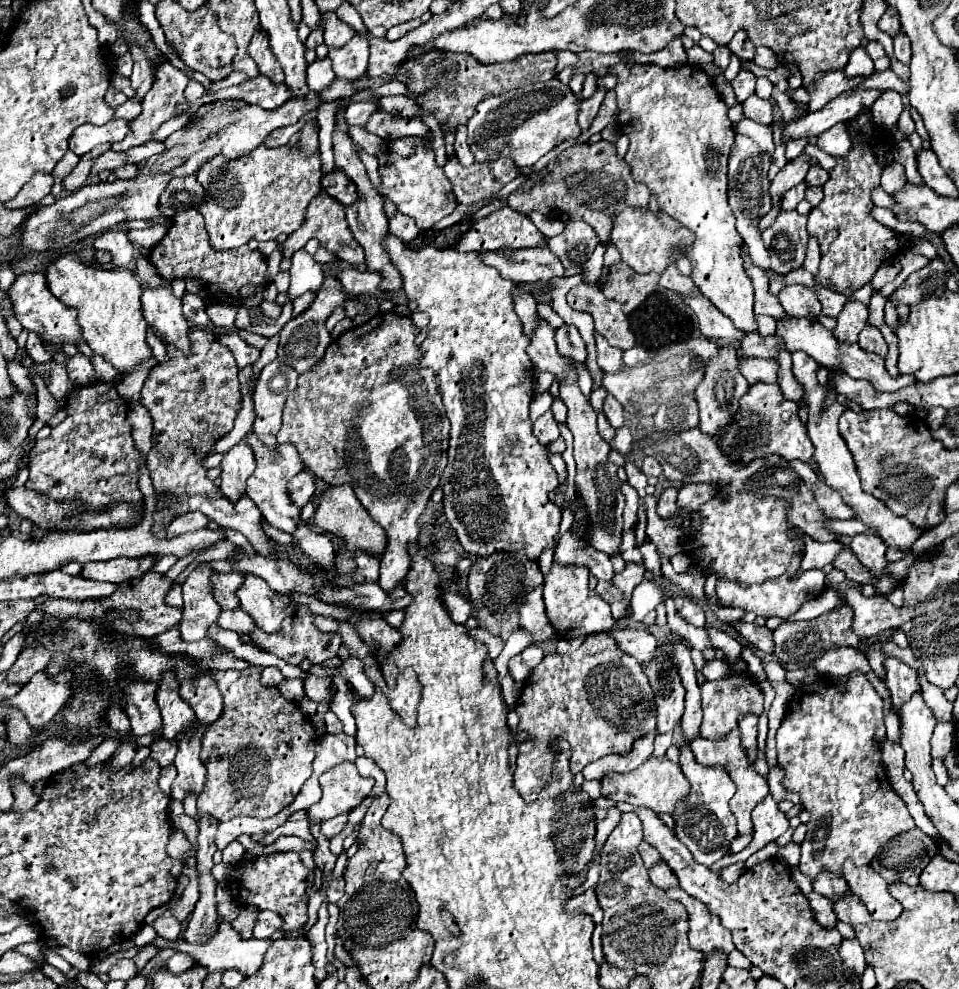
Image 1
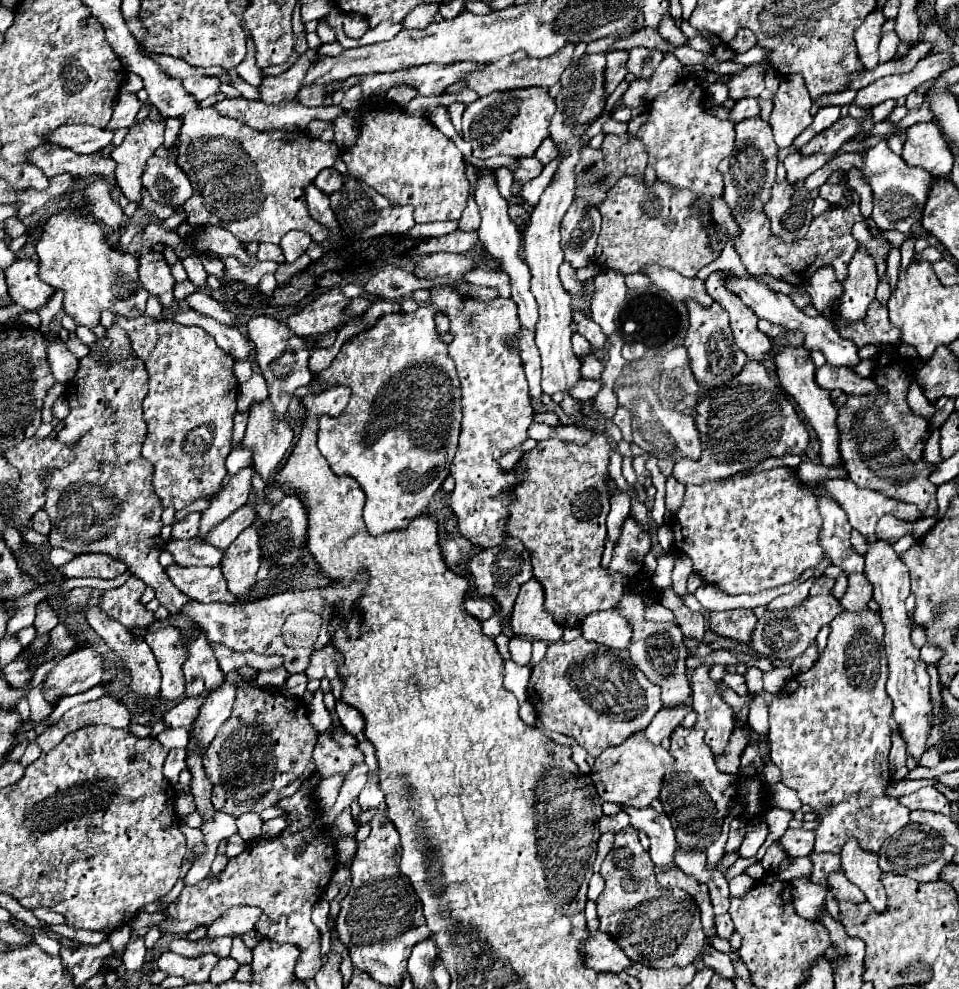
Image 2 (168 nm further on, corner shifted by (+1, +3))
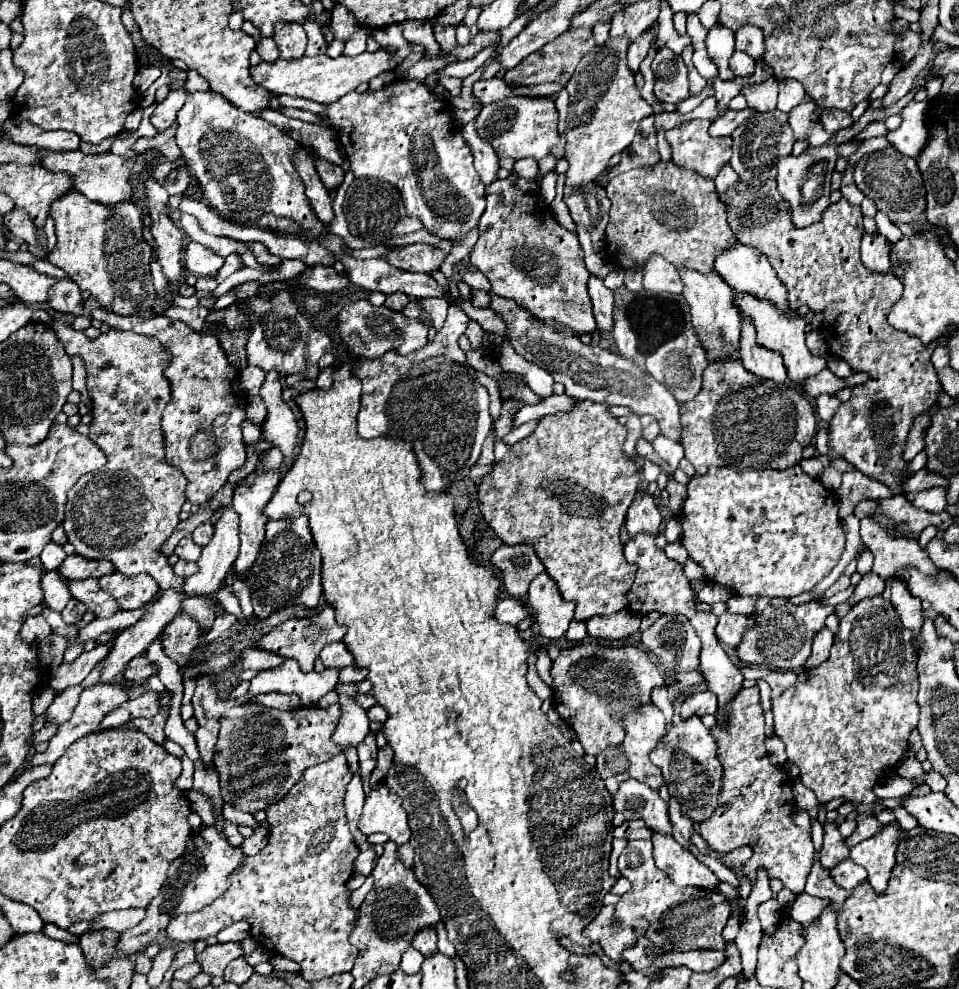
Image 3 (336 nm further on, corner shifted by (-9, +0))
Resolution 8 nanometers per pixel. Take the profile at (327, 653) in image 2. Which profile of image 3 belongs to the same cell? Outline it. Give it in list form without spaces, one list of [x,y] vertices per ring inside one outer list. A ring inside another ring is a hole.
[[[333,642],[333,644],[327,644],[323,650],[321,650],[321,660],[327,668],[345,668],[345,666],[351,666],[353,664],[353,656],[349,654],[347,646],[343,642]]]

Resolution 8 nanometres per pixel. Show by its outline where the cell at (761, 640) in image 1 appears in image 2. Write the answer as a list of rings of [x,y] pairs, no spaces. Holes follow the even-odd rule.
[[[729,609],[709,613],[709,629],[721,637],[735,639],[739,643],[749,643],[753,623],[757,623],[757,617],[751,609]]]

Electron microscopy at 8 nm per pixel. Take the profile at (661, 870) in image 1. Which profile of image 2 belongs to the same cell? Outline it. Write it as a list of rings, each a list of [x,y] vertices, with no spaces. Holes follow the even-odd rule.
[[[623,807],[625,813],[631,817],[631,825],[639,831],[645,831],[651,839],[649,855],[653,865],[667,867],[673,865],[673,853],[677,847],[673,827],[669,823],[669,817],[665,811],[655,811],[653,807],[647,809],[635,809],[635,807]]]

